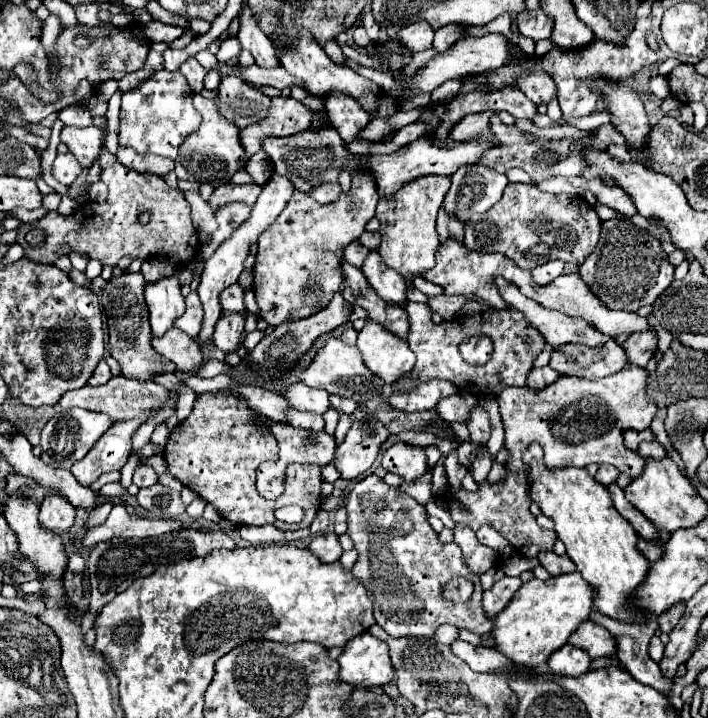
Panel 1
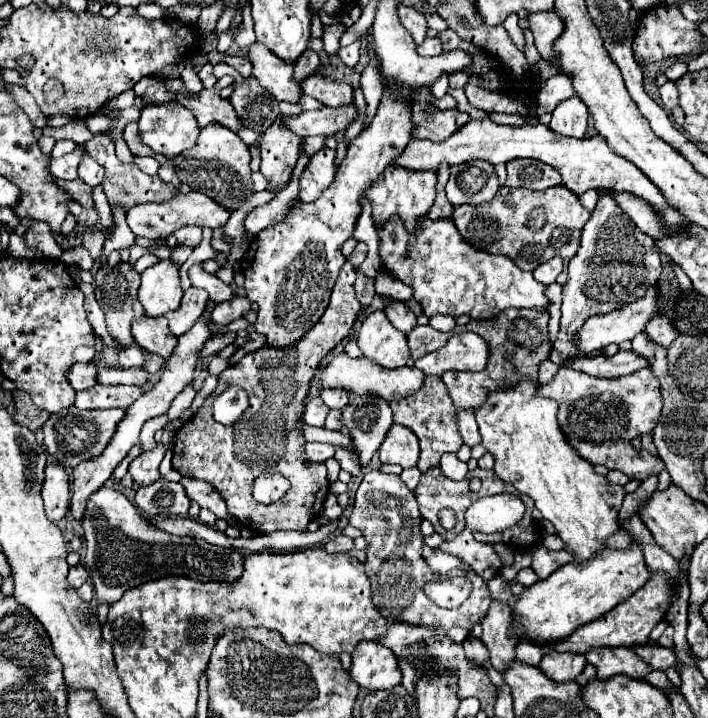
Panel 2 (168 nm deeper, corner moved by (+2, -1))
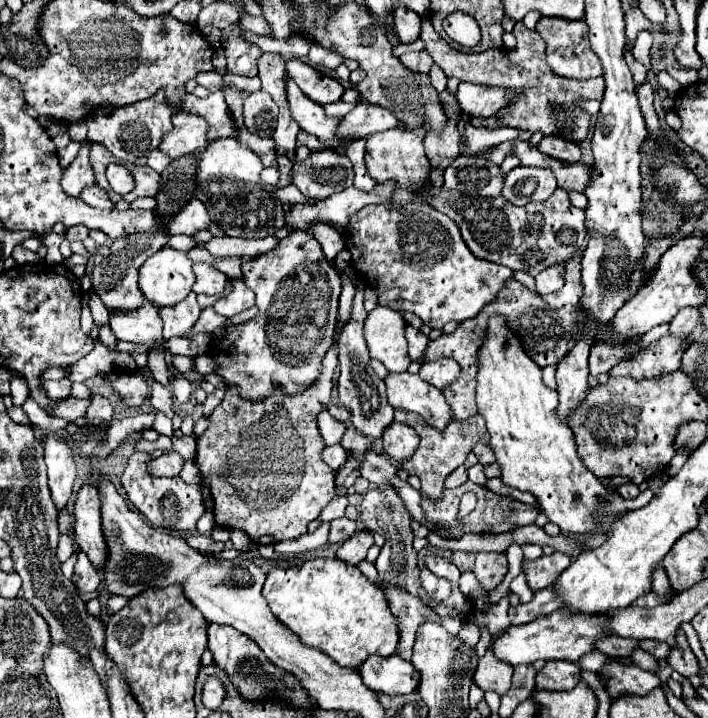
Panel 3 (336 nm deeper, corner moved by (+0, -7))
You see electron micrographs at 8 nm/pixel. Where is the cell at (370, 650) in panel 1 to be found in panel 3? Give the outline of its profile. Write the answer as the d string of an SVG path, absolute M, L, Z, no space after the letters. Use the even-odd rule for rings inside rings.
M399 655L393 657L369 657L361 667L359 675L363 683L377 693L399 695L413 693L419 685L419 675L415 673L409 661L403 661Z

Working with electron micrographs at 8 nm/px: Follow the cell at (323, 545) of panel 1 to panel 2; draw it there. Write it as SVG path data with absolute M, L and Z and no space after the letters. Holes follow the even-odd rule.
M345 535L331 537L331 539L325 543L325 551L329 551L329 553L351 551L351 549L353 549L353 539L351 539L351 537L345 537Z

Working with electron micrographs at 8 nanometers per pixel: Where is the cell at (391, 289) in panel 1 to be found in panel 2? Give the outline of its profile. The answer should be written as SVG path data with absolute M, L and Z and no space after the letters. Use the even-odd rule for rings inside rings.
M393 301L387 309L385 309L389 321L393 323L395 329L403 331L405 335L409 335L409 331L413 331L413 327L417 325L415 321L415 315L401 303L401 301Z

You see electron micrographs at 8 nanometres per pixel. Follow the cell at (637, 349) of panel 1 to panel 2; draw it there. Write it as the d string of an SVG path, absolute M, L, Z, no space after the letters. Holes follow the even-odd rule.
M659 315L655 319L651 319L647 323L647 329L645 329L647 337L653 339L655 343L663 345L663 347L669 347L671 341L679 335L677 327L673 327L673 321L667 317L667 315Z

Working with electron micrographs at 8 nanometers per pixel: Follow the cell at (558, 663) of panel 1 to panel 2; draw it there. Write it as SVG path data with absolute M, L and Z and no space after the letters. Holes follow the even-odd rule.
M549 651L543 655L539 669L553 681L565 683L565 681L573 681L581 675L581 671L585 669L587 659L583 655L577 653L557 653L557 651Z

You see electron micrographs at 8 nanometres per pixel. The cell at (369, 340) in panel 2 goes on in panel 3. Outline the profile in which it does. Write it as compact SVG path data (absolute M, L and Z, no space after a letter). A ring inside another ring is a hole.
M381 305L369 313L363 327L371 359L381 361L391 373L403 373L411 363L403 329L401 313Z

